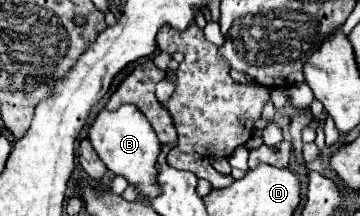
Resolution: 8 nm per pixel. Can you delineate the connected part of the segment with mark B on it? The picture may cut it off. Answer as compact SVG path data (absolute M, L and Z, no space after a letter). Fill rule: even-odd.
M120 106L116 112L108 112L106 108L100 110L94 124L88 130L88 140L92 142L96 154L106 164L106 168L118 176L124 176L130 186L136 188L138 198L152 200L160 196L158 186L158 170L156 160L160 156L160 142L156 142L156 134L152 134L152 126L136 106Z

